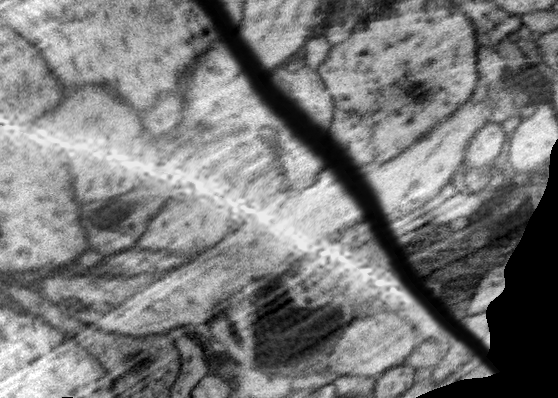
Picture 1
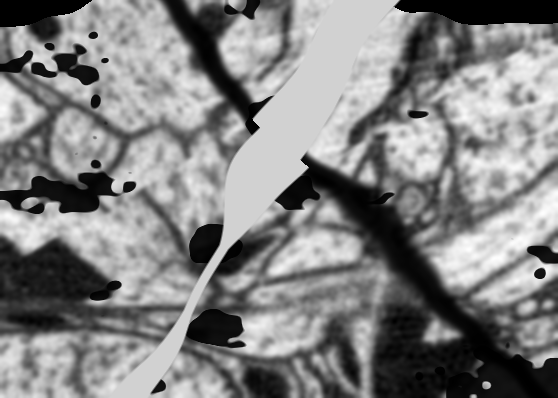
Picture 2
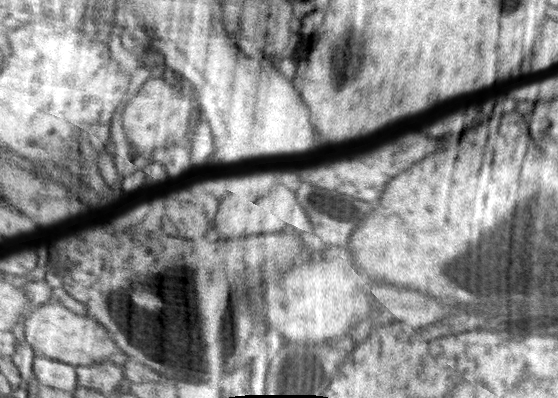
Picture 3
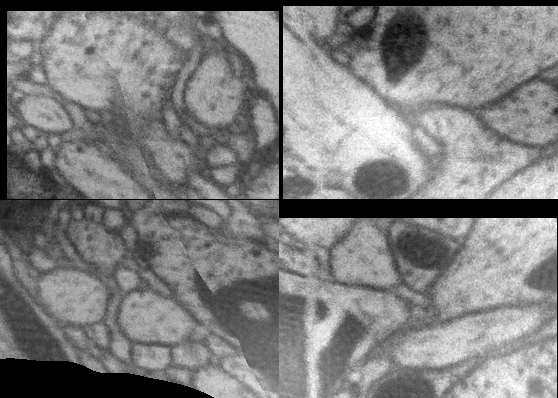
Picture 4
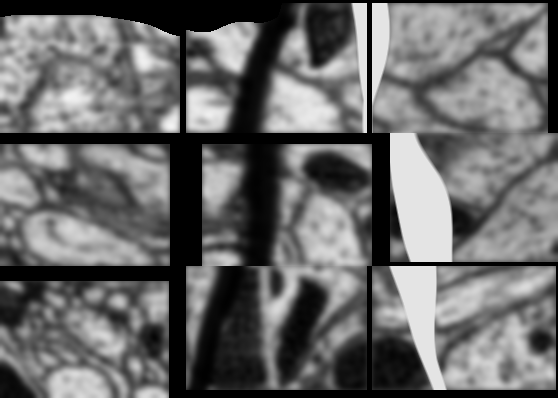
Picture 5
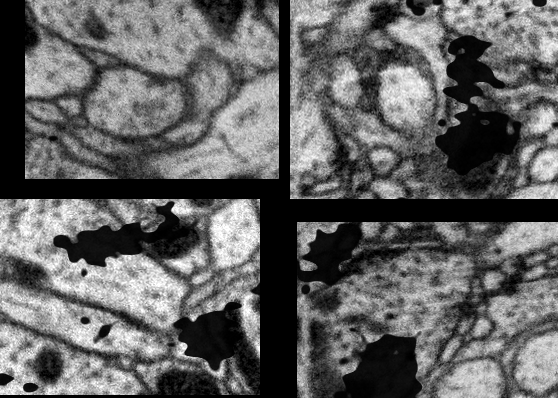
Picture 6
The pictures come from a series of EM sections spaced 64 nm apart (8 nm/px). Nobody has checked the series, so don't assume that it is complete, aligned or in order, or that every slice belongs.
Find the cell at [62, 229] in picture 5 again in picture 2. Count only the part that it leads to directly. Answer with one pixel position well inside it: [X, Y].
[518, 286]

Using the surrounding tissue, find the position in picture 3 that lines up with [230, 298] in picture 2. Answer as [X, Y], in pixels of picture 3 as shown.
[349, 253]

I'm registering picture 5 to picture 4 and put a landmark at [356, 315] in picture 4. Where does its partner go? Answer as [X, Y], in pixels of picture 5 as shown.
[310, 283]

